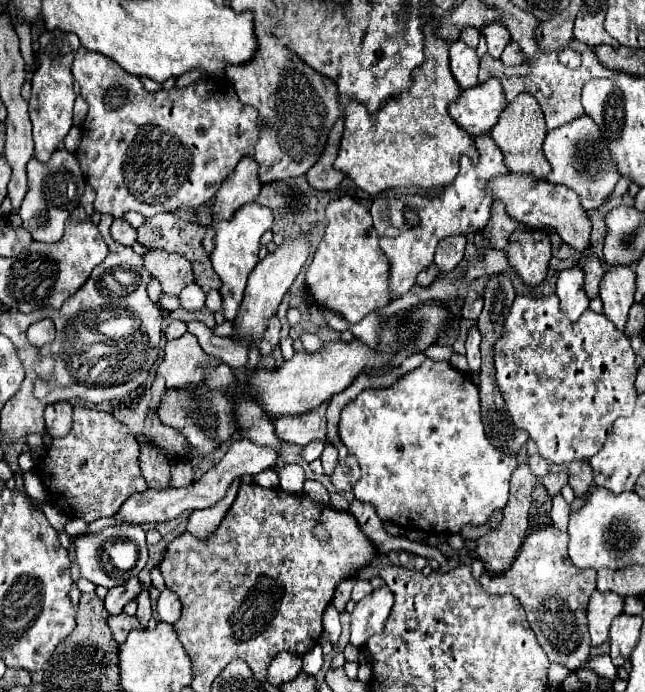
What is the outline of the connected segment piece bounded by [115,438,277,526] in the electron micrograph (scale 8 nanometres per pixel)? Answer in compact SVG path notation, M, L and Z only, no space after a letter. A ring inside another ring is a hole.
M243 438L239 442L233 442L231 448L229 448L229 452L221 458L221 462L217 462L209 472L205 472L197 482L191 482L185 488L171 488L171 490L161 490L161 492L147 490L147 492L129 496L129 500L125 500L125 504L115 514L115 524L117 526L123 526L123 524L165 522L165 520L177 518L185 510L203 510L203 508L209 508L209 506L217 504L225 496L227 488L231 486L231 482L235 478L245 476L245 474L255 476L255 474L263 472L265 468L275 466L275 462L277 462L277 454L271 448L255 446L251 440Z

